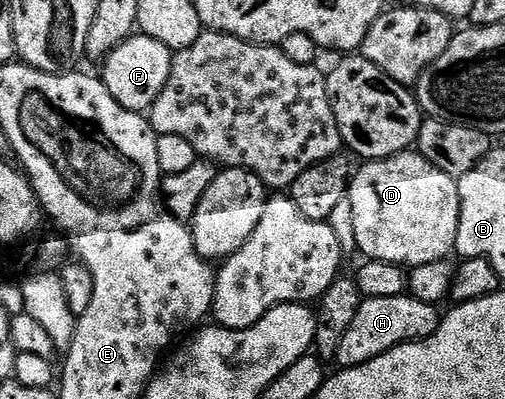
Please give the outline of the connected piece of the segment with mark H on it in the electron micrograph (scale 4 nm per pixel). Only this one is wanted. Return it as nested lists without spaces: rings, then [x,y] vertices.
[[[413,296],[401,298],[366,298],[358,309],[358,315],[350,331],[342,337],[340,359],[343,367],[350,368],[373,363],[388,354],[407,346],[409,342],[425,342],[434,337],[439,325],[434,319],[440,316],[437,305],[422,302]]]

